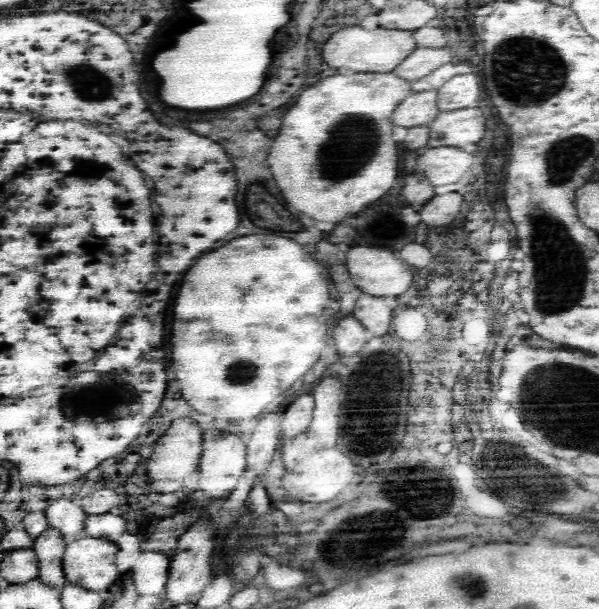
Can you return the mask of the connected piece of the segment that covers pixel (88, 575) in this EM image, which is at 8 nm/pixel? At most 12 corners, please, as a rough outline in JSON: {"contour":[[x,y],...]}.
{"contour":[[98,537],[66,545],[70,585],[118,591],[118,547]]}

